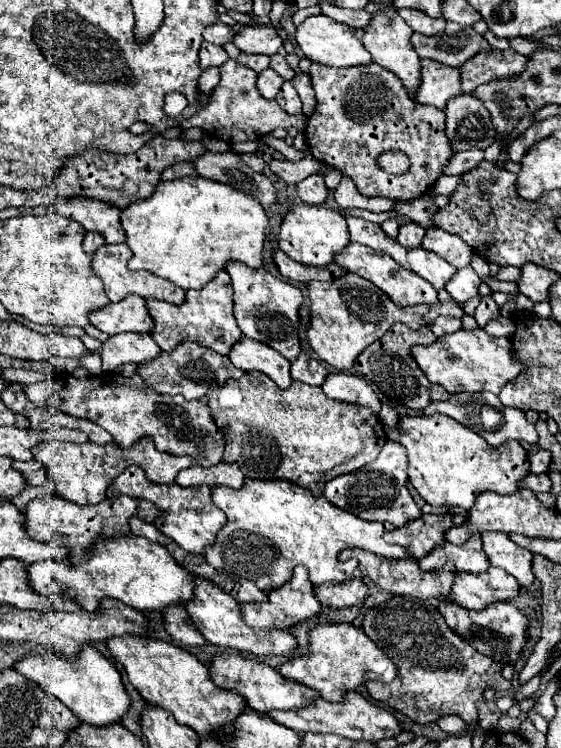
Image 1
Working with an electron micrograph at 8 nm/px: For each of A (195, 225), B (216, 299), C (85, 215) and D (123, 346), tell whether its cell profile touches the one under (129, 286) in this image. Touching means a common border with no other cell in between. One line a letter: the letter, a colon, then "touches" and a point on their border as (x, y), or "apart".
A: touches (150, 272)
B: touches (169, 301)
C: touches (115, 243)
D: apart

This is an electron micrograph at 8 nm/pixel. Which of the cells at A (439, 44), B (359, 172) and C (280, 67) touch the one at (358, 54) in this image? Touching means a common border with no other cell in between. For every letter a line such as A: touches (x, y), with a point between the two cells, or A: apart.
A: apart
B: touches (341, 67)
C: apart

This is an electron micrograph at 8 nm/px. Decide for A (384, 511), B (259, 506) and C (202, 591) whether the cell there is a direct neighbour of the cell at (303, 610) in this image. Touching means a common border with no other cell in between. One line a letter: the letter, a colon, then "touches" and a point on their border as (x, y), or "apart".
A: apart
B: touches (292, 577)
C: touches (258, 628)

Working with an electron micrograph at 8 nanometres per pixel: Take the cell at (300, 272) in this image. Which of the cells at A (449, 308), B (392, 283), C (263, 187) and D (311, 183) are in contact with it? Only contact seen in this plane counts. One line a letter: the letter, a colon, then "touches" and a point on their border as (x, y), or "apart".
A: touches (326, 281)
B: touches (340, 266)
C: apart
D: apart

